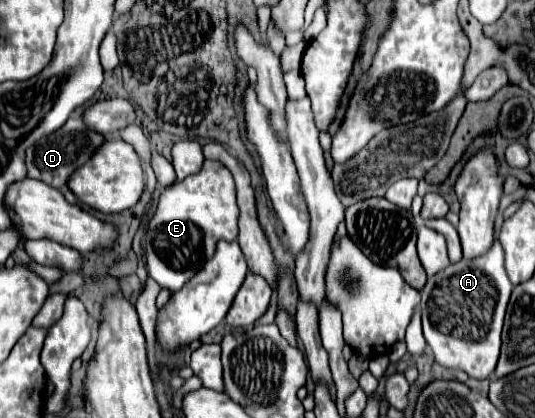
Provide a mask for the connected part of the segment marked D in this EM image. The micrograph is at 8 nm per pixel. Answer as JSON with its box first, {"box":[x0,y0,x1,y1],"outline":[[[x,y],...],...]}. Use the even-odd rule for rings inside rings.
{"box":[25,114,105,188],"outline":[[[73,114],[65,122],[65,126],[61,126],[59,130],[41,138],[37,144],[33,144],[31,148],[25,150],[27,178],[37,178],[53,188],[65,188],[69,172],[73,172],[81,164],[85,164],[85,160],[89,160],[89,154],[93,154],[97,150],[97,146],[103,144],[103,140],[105,140],[105,136],[93,132],[91,128],[85,128],[85,124],[81,124],[81,116]]]}

